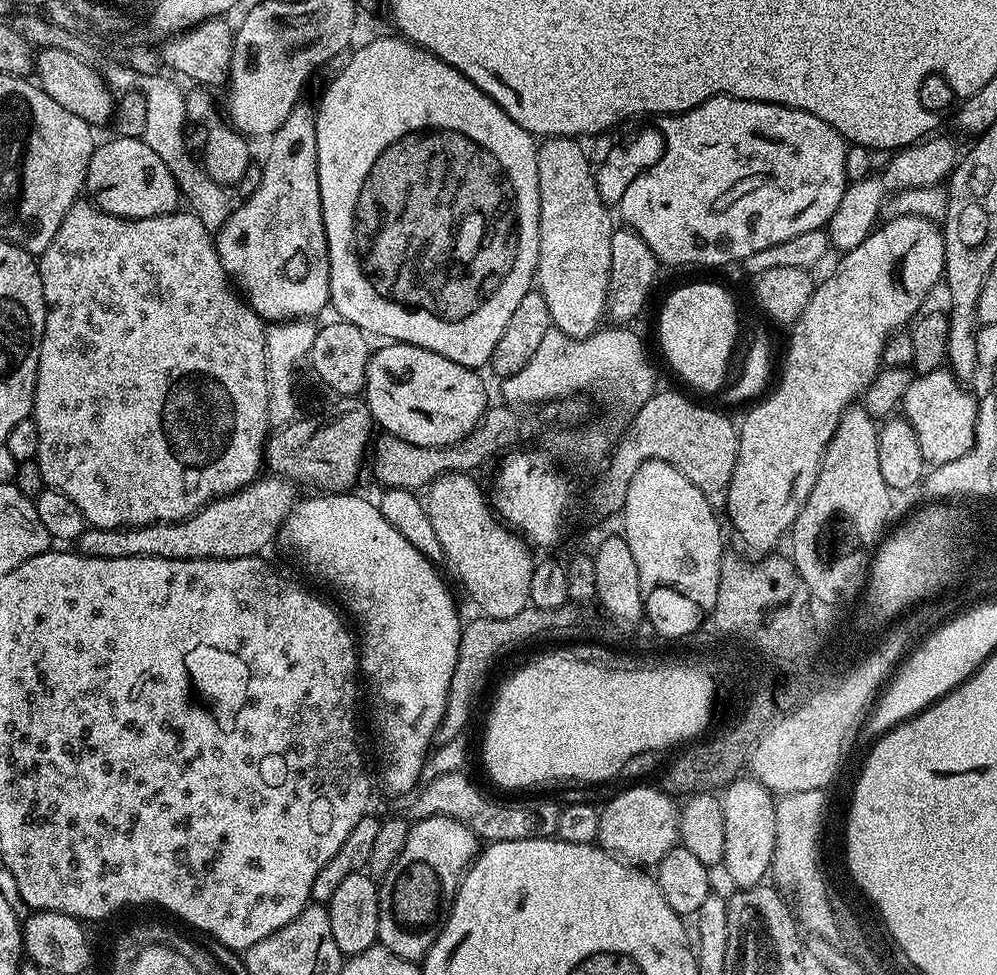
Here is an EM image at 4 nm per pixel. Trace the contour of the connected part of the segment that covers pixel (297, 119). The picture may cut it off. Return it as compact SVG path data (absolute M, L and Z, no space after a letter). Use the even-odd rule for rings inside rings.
M301 102L290 110L290 118L282 124L277 132L270 138L272 149L268 152L268 161L263 161L263 174L261 185L258 190L252 193L243 202L237 203L232 209L232 213L226 218L224 225L215 233L216 253L226 270L229 280L238 289L239 295L243 297L247 304L259 314L261 320L265 322L283 322L286 320L298 320L301 318L315 317L315 312L320 312L330 304L328 291L330 290L330 262L328 261L328 243L326 242L326 230L324 229L324 219L322 218L322 198L320 197L320 187L318 186L318 146L316 145L316 109L310 103Z

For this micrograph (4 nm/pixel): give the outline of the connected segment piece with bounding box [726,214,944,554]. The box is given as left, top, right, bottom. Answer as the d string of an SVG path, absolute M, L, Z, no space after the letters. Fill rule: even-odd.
M896 214L892 218L893 220L888 221L885 219L879 226L873 228L868 237L862 242L858 242L858 246L854 246L854 250L843 253L839 257L840 261L836 264L836 272L830 273L824 281L821 279L817 283L806 310L802 310L802 314L796 319L795 324L791 325L790 332L792 332L792 337L788 340L788 353L784 356L784 369L780 372L780 381L777 382L776 389L774 389L774 384L774 387L763 399L749 407L753 408L745 414L744 421L739 421L738 435L740 437L740 445L738 446L738 458L734 466L734 474L730 478L726 489L726 497L728 496L728 520L732 523L732 528L736 531L737 538L750 551L756 552L752 554L771 553L775 549L772 547L775 546L776 539L783 532L785 535L791 529L792 523L798 518L798 514L810 494L810 490L814 490L814 482L820 473L820 463L824 457L824 451L828 448L830 438L834 434L842 414L847 408L853 407L854 402L859 401L863 397L865 390L870 386L870 382L876 377L877 372L880 371L884 359L884 345L921 311L920 303L927 298L928 291L935 284L939 285L941 283L944 274L944 233L941 225L935 219L928 219L922 216Z

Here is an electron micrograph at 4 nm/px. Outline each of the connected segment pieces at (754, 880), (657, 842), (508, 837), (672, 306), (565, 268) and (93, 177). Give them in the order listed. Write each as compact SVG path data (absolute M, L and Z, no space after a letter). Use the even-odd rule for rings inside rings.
M737 778L723 789L722 803L726 822L722 869L737 884L737 889L754 888L769 875L776 849L776 805L773 793L766 791L756 780Z
M659 787L628 788L600 808L596 838L599 847L625 864L659 865L660 859L677 847L680 838L680 808L677 801Z
M464 770L446 773L427 781L419 789L420 797L412 804L413 817L454 818L466 825L481 841L488 844L542 840L556 836L556 823L561 810L559 803L555 804L552 800L532 800L521 808L516 804L503 804L500 800L491 800L466 773L467 771Z
M684 284L660 308L660 348L669 366L700 392L719 393L725 387L739 328L736 304L720 284Z
M550 136L537 147L538 190L540 191L540 257L535 283L546 298L552 324L562 334L584 340L601 327L608 307L608 279L612 269L610 238L614 231L609 205L596 188L594 164L588 161L579 139Z
M114 136L112 140L103 144L99 143L92 152L90 164L87 167L87 178L85 180L85 191L97 208L106 213L118 217L126 217L128 220L141 220L146 217L158 217L177 211L182 204L182 193L177 186L176 179L170 174L166 162L159 157L150 146L146 145L143 137L126 138L125 136Z

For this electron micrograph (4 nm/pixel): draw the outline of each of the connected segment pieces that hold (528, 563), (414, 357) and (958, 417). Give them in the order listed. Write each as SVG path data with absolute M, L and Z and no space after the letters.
M448 472L429 485L424 501L434 534L441 542L447 563L451 563L459 580L469 596L474 600L483 615L492 618L512 618L526 607L529 607L530 579L533 577L535 555L524 538L513 532L503 521L500 521L491 508L479 484L473 475L465 472Z
M388 342L385 348L376 348L368 359L366 382L362 399L368 405L373 421L380 424L385 433L397 436L414 446L427 448L445 448L465 440L473 430L482 423L484 410L489 407L488 392L480 381L479 371L462 366L458 362L450 362L450 358L442 358L442 354L434 354L425 348L413 344Z
M941 366L932 372L919 373L906 390L902 415L904 419L910 422L910 426L914 426L914 434L918 434L918 446L922 446L922 458L925 465L935 466L946 462L954 462L954 458L962 458L962 454L966 454L966 450L970 450L976 433L976 406L978 400L977 397L972 397L964 388L967 387L953 372L947 367Z

